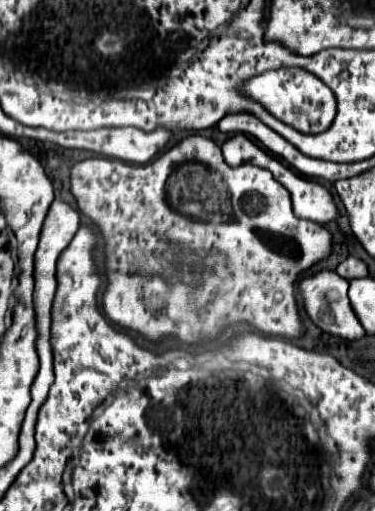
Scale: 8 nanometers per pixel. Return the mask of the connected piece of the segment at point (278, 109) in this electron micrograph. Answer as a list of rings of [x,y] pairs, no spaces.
[[[283,68],[283,70],[269,70],[261,76],[251,78],[251,82],[247,82],[245,92],[259,100],[271,114],[275,114],[275,118],[279,118],[281,122],[297,128],[299,132],[305,134],[317,134],[317,132],[325,132],[337,112],[337,102],[333,92],[313,74],[307,74],[305,70],[295,70],[295,68]]]

